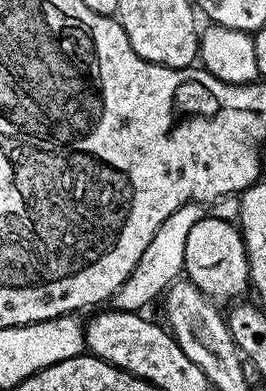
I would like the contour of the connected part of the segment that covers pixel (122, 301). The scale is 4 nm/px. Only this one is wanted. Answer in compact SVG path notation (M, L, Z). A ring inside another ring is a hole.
M187 204L182 206L179 212L170 214L166 222L162 222L160 231L150 238L150 246L138 258L138 266L122 282L122 286L116 292L114 304L121 312L140 312L144 310L151 300L159 301L165 295L166 290L181 279L184 270L184 259L186 258L186 238L190 238L190 230L202 219L202 208L199 204ZM167 232L180 232L178 236L164 236Z

